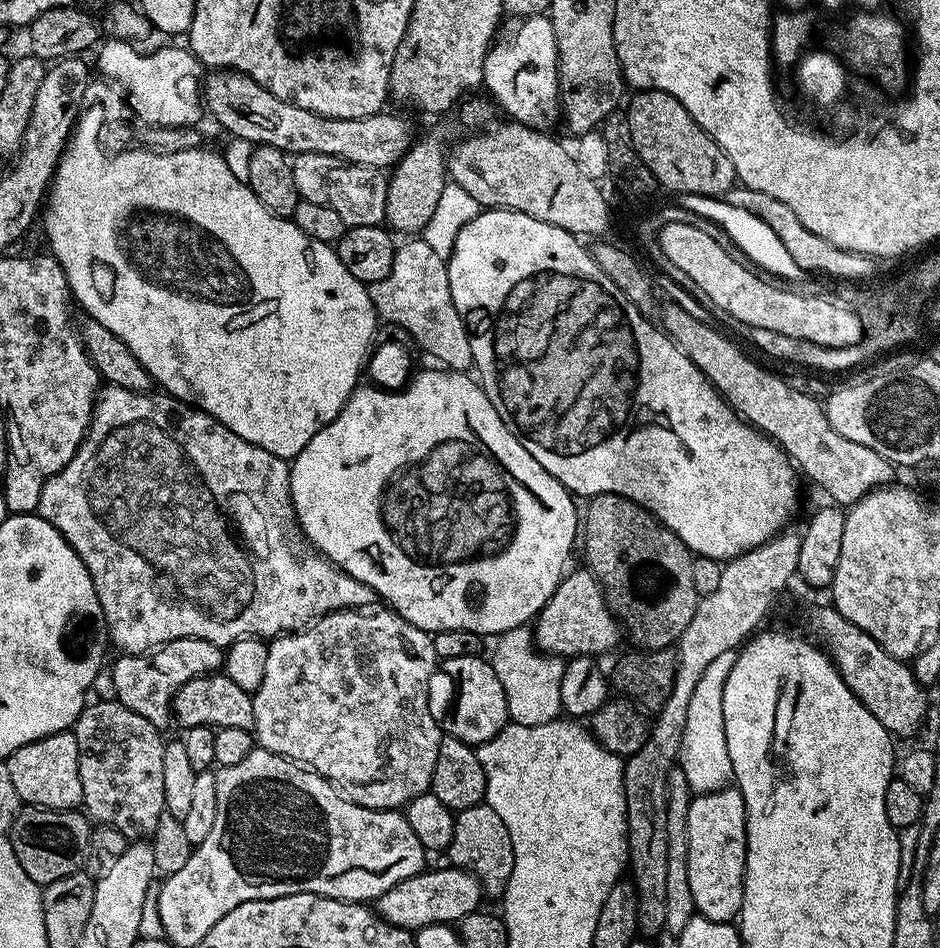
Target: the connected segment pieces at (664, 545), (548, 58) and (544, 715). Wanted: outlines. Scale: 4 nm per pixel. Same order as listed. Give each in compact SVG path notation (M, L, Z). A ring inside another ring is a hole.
M598 494L587 501L588 513L582 516L582 544L586 568L596 577L604 592L609 610L619 621L619 627L640 650L672 648L682 630L690 626L700 596L694 590L692 561L694 554L678 534L671 532L657 516L651 516L641 504L618 494Z
M547 15L525 16L519 21L513 36L505 40L497 39L489 47L484 63L483 87L488 88L487 95L505 112L505 117L511 118L515 123L524 124L527 128L551 129L555 120L562 116L562 101L560 98L560 67L558 66L558 42L554 38L554 26Z
M529 625L512 627L501 633L496 642L494 654L490 656L490 663L502 688L506 691L509 719L515 724L524 726L544 725L546 722L557 719L562 712L561 682L565 661L561 657L540 652L535 642L535 633Z

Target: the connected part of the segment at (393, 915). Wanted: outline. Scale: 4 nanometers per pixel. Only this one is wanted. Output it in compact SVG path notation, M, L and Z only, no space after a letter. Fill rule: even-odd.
M447 866L419 872L416 876L398 882L386 894L377 896L374 908L378 915L386 922L399 928L419 930L431 924L455 925L462 918L481 907L480 900L485 899L484 889L474 874L463 868Z

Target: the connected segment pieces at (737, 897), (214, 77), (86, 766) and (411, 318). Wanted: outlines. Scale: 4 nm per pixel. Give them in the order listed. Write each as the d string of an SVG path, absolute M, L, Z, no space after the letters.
M739 787L693 795L688 811L688 877L699 915L723 924L739 917L747 849L746 810Z
M212 70L202 80L203 103L207 111L232 136L240 140L249 140L249 145L269 144L292 156L302 154L330 154L342 158L351 164L388 170L395 166L414 143L412 128L400 116L391 116L388 110L375 112L366 118L326 118L314 114L310 110L302 110L302 106L294 106L282 98L278 98L270 90L256 84L249 76L231 70Z
M99 700L95 702L85 703L84 708L80 711L80 716L76 719L74 731L76 741L78 742L78 774L82 774L82 798L84 799L82 808L85 813L97 825L109 824L114 826L114 830L118 830L130 842L140 842L145 838L150 838L154 834L154 830L158 826L158 818L164 812L164 791L162 790L162 754L164 753L164 745L166 743L161 729L155 728L146 718L142 718L142 714L134 714L134 710L130 710L126 706L122 706L120 701L115 700Z
M408 238L405 244L401 243L396 249L394 254L394 266L390 266L390 274L386 274L386 278L382 278L382 282L374 282L373 284L367 285L368 293L372 299L372 305L376 311L377 317L381 321L384 320L388 324L397 324L404 332L409 332L412 335L411 343L415 345L417 349L421 348L424 352L429 352L434 359L437 360L437 365L443 366L445 369L451 370L453 372L467 373L469 369L473 367L472 363L472 351L470 350L470 338L468 337L468 331L466 326L462 322L462 318L458 314L458 310L454 310L454 298L450 298L450 278L448 277L448 265L446 263L445 257L434 254L434 250L430 246L426 246L426 242L422 238Z

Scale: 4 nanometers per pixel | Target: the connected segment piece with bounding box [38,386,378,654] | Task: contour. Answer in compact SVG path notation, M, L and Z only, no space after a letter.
M105 387L96 397L88 433L78 446L74 458L70 458L70 462L66 462L66 466L58 474L51 476L46 486L42 486L38 509L40 517L53 524L62 538L66 538L68 545L76 551L78 558L82 558L98 594L103 623L108 623L107 635L110 640L112 635L112 640L120 647L121 653L148 654L162 644L182 638L202 638L221 646L230 645L247 636L275 638L295 632L311 624L313 620L319 620L327 612L377 603L378 597L373 588L343 572L337 564L326 559L304 539L304 534L296 523L296 512L292 508L289 461L270 454L270 450L262 450L262 446L254 446L254 442L246 442L246 438L238 438L234 430L222 426L222 422L218 422L201 408L185 404L175 396L156 395Z

